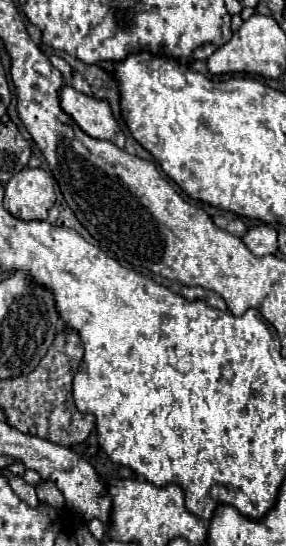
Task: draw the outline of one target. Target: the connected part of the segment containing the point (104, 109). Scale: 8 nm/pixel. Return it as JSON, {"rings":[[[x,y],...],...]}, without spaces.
{"rings":[[[64,85],[60,89],[60,107],[66,115],[70,115],[76,121],[76,125],[86,135],[112,141],[120,149],[124,147],[126,137],[114,121],[110,105],[106,101],[86,97],[84,93],[78,93],[74,87]]]}

